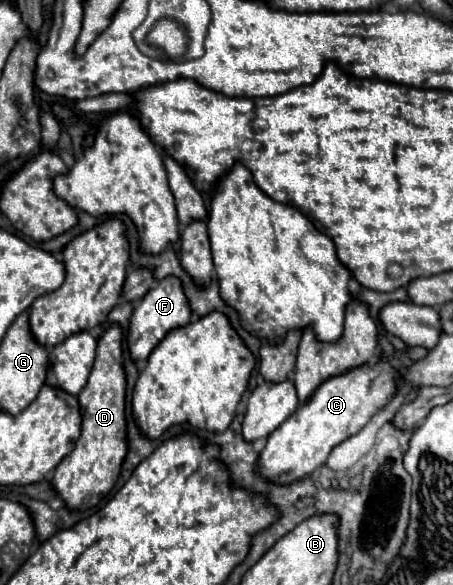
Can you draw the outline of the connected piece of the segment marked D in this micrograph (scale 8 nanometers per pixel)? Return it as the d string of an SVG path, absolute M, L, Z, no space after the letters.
M111 324L99 338L97 358L87 380L87 386L79 392L81 404L81 436L71 454L67 454L55 470L53 488L61 494L71 510L85 510L99 504L119 478L123 460L127 456L127 418L125 418L127 376L123 368L123 330L119 324Z

